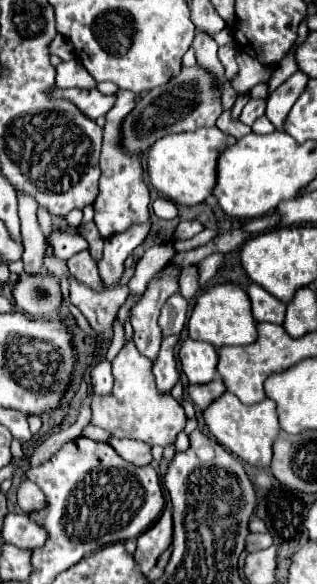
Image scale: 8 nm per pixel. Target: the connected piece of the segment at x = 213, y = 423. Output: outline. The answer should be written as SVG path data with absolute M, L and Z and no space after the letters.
M224 393L204 411L204 421L210 433L218 439L218 443L224 445L230 453L234 453L236 457L240 457L242 461L254 467L262 467L262 469L270 467L272 445L280 433L278 411L272 399L264 399L262 403L256 405L244 405L232 393Z

